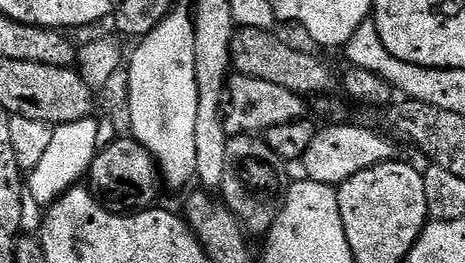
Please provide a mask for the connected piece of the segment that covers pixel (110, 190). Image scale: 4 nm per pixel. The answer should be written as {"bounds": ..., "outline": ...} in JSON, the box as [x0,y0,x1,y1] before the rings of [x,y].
{"bounds":[87,138,159,214],"outline":[[[118,138],[106,149],[98,151],[91,162],[87,177],[88,187],[109,212],[141,214],[157,200],[159,169],[145,147],[132,138]]]}

